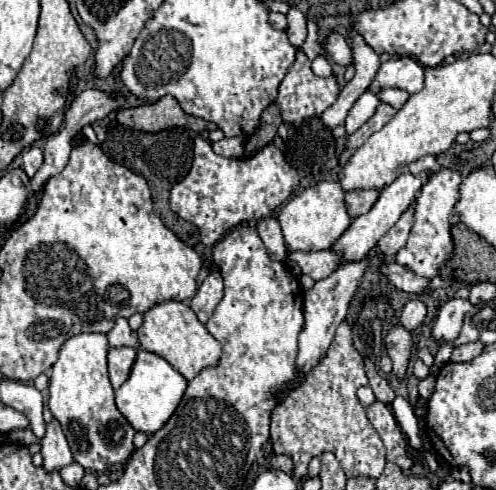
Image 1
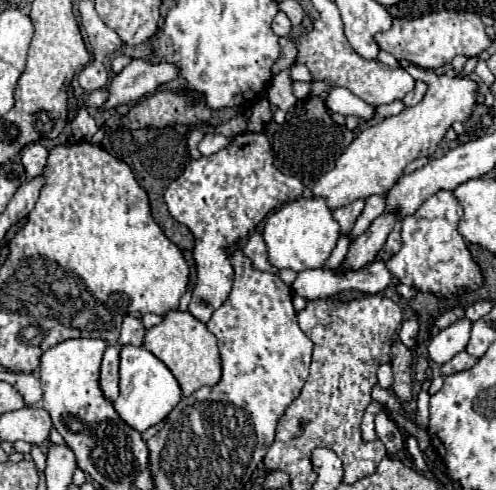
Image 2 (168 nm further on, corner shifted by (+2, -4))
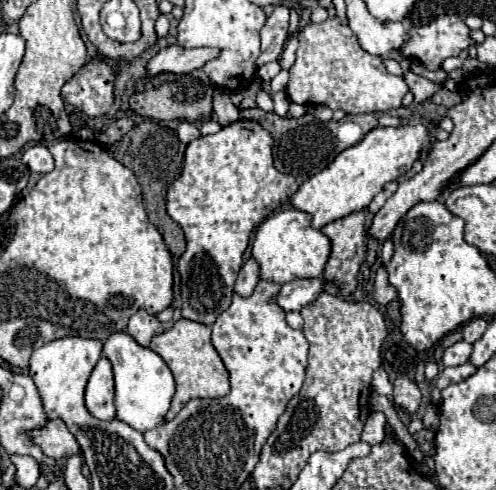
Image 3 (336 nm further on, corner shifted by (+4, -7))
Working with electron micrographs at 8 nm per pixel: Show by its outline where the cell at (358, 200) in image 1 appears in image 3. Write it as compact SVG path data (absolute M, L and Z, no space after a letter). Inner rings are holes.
M356 211L356 213L350 213L348 217L342 217L338 221L332 221L328 223L322 233L330 239L332 243L332 251L330 251L330 257L326 261L326 267L324 267L324 273L322 277L334 285L338 285L340 289L340 295L352 295L358 287L358 273L360 273L360 265L366 257L366 233L364 233L364 211Z

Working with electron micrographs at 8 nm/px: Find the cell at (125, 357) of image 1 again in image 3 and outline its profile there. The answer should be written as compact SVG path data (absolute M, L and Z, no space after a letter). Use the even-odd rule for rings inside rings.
M100 357L96 363L88 385L86 385L86 409L92 417L102 421L112 421L116 417L114 409L114 379L112 365L106 357Z

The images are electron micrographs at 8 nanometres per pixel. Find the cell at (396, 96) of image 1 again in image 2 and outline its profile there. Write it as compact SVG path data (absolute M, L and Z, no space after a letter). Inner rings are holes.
M418 82L416 88L404 96L402 102L404 102L404 106L414 106L414 104L418 104L422 100L424 94L426 94L426 84L424 82Z

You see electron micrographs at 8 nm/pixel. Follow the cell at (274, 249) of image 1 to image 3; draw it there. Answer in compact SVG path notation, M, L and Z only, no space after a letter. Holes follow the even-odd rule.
M250 259L250 261L244 263L244 267L240 271L240 275L236 279L236 285L234 285L234 291L240 297L248 297L248 295L252 295L252 291L254 291L258 281L260 281L260 277L258 277L258 263L254 259Z

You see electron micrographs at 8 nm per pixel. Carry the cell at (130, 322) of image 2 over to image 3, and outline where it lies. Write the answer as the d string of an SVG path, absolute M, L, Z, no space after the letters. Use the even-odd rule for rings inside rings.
M138 309L138 311L130 317L126 331L128 331L140 345L148 347L148 345L150 345L150 339L152 339L154 335L164 333L164 329L166 329L164 323L160 323L156 315L150 315L146 309Z

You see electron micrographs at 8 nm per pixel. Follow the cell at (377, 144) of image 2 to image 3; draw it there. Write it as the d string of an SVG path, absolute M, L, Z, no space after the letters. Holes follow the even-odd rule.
M410 119L402 127L376 127L364 139L346 151L342 151L324 171L306 179L294 195L288 197L288 205L298 211L312 215L312 227L322 229L324 225L362 211L370 205L374 195L388 183L404 175L416 159L420 159L424 147L428 147L432 123L422 119Z

